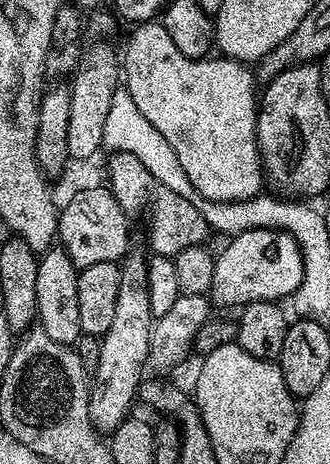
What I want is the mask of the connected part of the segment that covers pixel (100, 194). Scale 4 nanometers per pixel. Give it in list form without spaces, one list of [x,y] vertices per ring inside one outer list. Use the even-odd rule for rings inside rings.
[[[107,187],[88,188],[85,192],[80,192],[68,205],[61,207],[58,212],[60,227],[58,229],[59,247],[66,250],[66,254],[74,262],[74,266],[79,270],[86,266],[94,266],[94,262],[117,262],[125,255],[128,244],[128,220],[129,213],[118,206],[118,202],[113,198]]]

